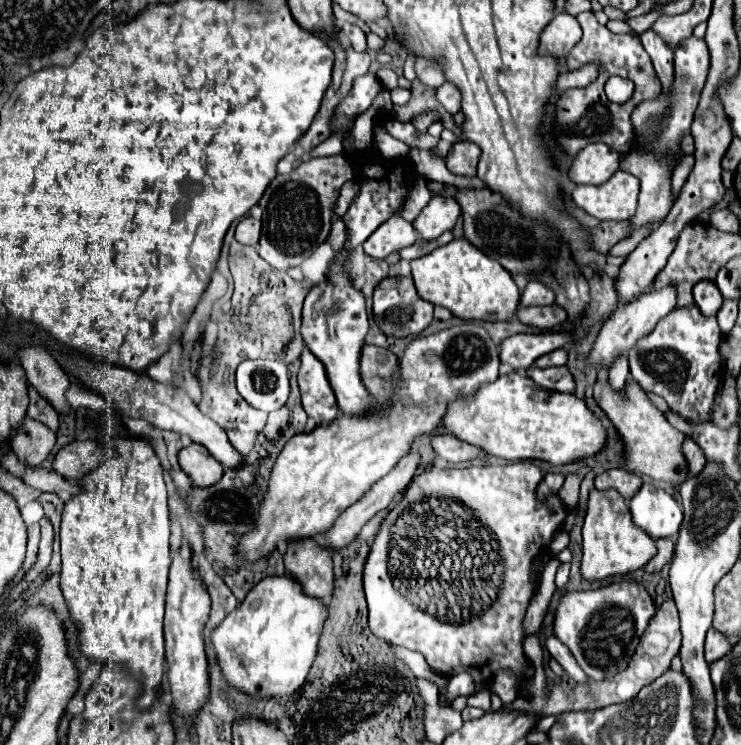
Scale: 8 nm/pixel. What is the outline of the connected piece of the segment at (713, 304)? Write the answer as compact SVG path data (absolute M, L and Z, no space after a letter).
M707 279L699 281L693 287L693 297L695 297L695 303L697 303L697 307L701 309L703 315L717 315L721 303L723 303L721 291L717 291L715 283L707 281Z

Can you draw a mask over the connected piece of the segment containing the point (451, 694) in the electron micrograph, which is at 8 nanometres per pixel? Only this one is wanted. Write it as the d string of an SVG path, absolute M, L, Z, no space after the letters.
M461 673L461 675L455 675L451 677L449 681L449 687L447 687L447 697L449 699L455 699L459 695L469 695L473 693L473 687L475 687L475 681L469 673Z

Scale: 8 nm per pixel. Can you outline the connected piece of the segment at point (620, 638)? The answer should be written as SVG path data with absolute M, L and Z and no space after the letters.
M633 581L611 583L597 591L565 591L555 609L555 635L569 647L587 677L603 681L627 667L627 657L633 655L653 613L653 599Z

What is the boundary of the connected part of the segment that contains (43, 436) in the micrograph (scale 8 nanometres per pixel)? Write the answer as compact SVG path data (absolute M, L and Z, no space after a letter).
M25 417L11 439L11 447L21 461L37 467L51 453L55 441L57 441L55 431L49 431L49 427L45 427L45 423L41 421Z

